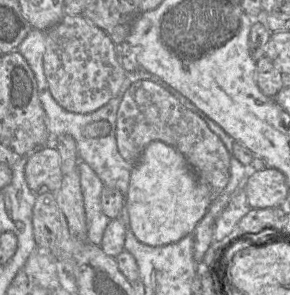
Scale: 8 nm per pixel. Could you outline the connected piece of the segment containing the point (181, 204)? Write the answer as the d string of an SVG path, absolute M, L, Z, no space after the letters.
M152 141L132 166L126 205L130 226L135 237L149 246L163 246L178 242L192 234L212 203L212 189L198 177L185 157L174 147L161 141Z

